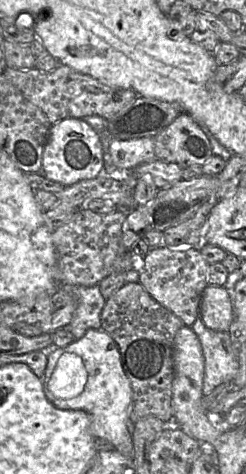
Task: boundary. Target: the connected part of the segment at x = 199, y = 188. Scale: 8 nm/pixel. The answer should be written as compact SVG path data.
M202 175L189 181L180 180L169 188L159 189L155 197L147 204L135 209L127 209L128 216L122 226L121 244L130 251L132 246L149 231L163 232L176 226L196 214L208 216L218 203L218 177Z

